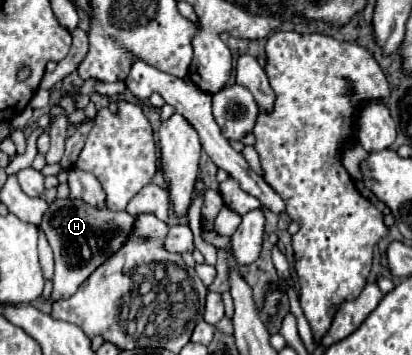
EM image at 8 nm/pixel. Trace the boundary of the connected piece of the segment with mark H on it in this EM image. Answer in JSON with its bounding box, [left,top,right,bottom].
[39,198,135,300]

